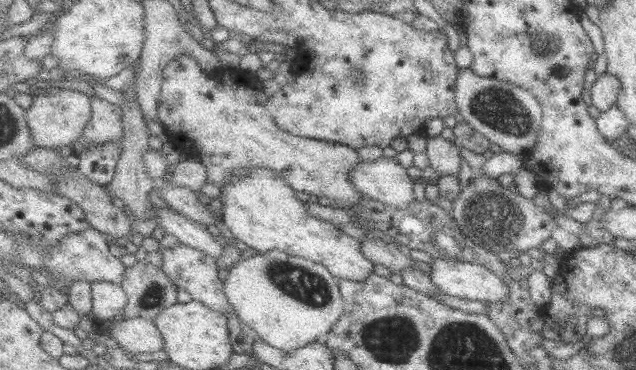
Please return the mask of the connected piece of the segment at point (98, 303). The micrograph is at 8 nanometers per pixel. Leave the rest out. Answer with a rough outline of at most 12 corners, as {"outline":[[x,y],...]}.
{"outline":[[92,283],[98,321],[122,314],[128,295],[120,283]]}

